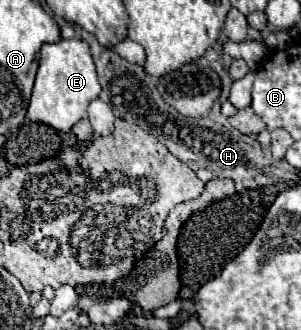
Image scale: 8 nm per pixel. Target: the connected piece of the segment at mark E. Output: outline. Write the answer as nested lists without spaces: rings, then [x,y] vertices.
[[[61,39],[57,43],[45,43],[39,57],[39,71],[27,115],[31,121],[69,131],[77,121],[87,117],[87,105],[101,93],[89,45],[81,39]]]

